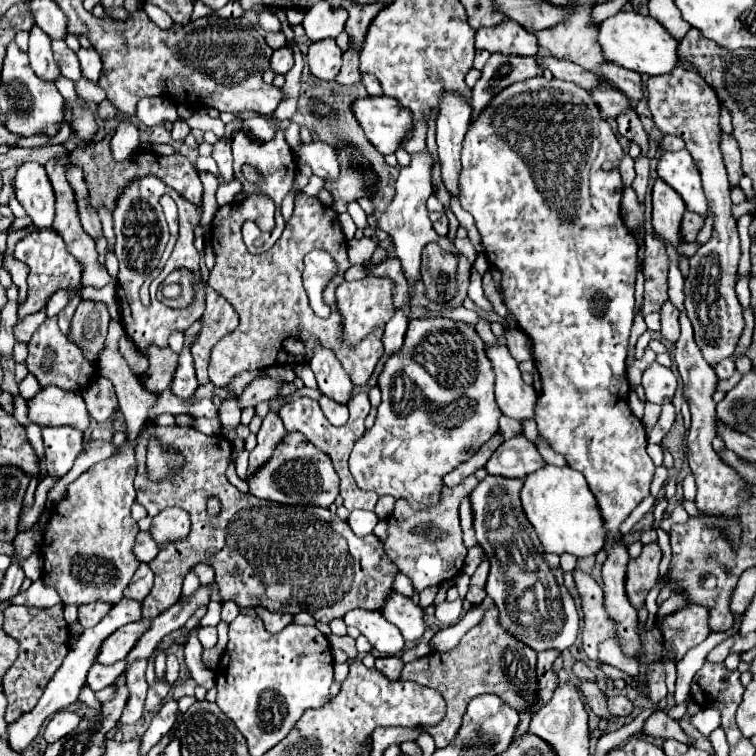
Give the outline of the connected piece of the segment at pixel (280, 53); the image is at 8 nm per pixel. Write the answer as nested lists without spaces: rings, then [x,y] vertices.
[[[282,46],[274,52],[272,60],[270,60],[270,68],[276,74],[286,74],[290,68],[294,66],[294,50],[290,46]]]

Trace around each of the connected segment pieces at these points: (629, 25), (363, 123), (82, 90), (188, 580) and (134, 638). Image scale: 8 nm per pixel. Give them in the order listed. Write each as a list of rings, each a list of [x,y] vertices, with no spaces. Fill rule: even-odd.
[[[622,10],[610,18],[606,18],[600,26],[598,26],[598,42],[602,46],[602,54],[606,56],[606,60],[646,74],[646,76],[654,76],[654,74],[664,74],[670,72],[670,68],[674,68],[676,64],[676,48],[678,42],[668,34],[668,30],[656,22],[652,16],[642,16],[634,10]]]
[[[366,96],[352,102],[352,112],[366,138],[386,156],[394,154],[410,130],[410,112],[388,96]]]
[[[82,78],[80,82],[76,82],[76,92],[78,92],[82,98],[92,100],[92,102],[96,102],[96,104],[100,104],[100,102],[106,98],[104,90],[102,90],[98,84],[88,82],[86,78]]]
[[[188,572],[186,578],[184,578],[184,588],[182,588],[182,598],[188,598],[196,592],[196,588],[200,588],[200,582],[198,578],[194,576],[194,572]]]
[[[140,618],[138,622],[130,622],[122,628],[118,628],[112,636],[106,638],[106,642],[100,648],[100,654],[96,658],[96,662],[102,664],[114,664],[118,660],[124,660],[126,654],[132,650],[132,646],[140,640],[140,636],[148,630],[148,626],[152,624],[152,618]]]

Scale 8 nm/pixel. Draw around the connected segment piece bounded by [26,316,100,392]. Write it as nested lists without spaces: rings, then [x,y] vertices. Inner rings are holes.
[[[52,316],[44,320],[44,324],[34,332],[32,340],[28,342],[28,358],[26,358],[28,370],[36,376],[40,386],[58,386],[62,390],[82,392],[90,382],[94,382],[100,372],[98,364],[90,364],[86,356],[82,356],[82,350],[76,344],[70,344],[70,340],[58,330],[58,318]]]

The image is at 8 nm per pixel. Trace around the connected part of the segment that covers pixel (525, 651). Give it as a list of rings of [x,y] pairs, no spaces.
[[[498,608],[488,610],[482,622],[466,632],[456,648],[448,652],[430,652],[428,656],[408,662],[402,670],[402,680],[414,680],[422,686],[436,688],[444,696],[448,704],[444,720],[432,728],[426,728],[426,732],[434,736],[436,748],[446,746],[456,736],[466,704],[480,694],[496,694],[518,712],[532,708],[534,700],[538,700],[536,652],[532,648],[526,648],[526,644],[522,644],[520,640],[514,640],[514,636],[510,636],[510,632],[506,632],[506,628],[498,624]]]

